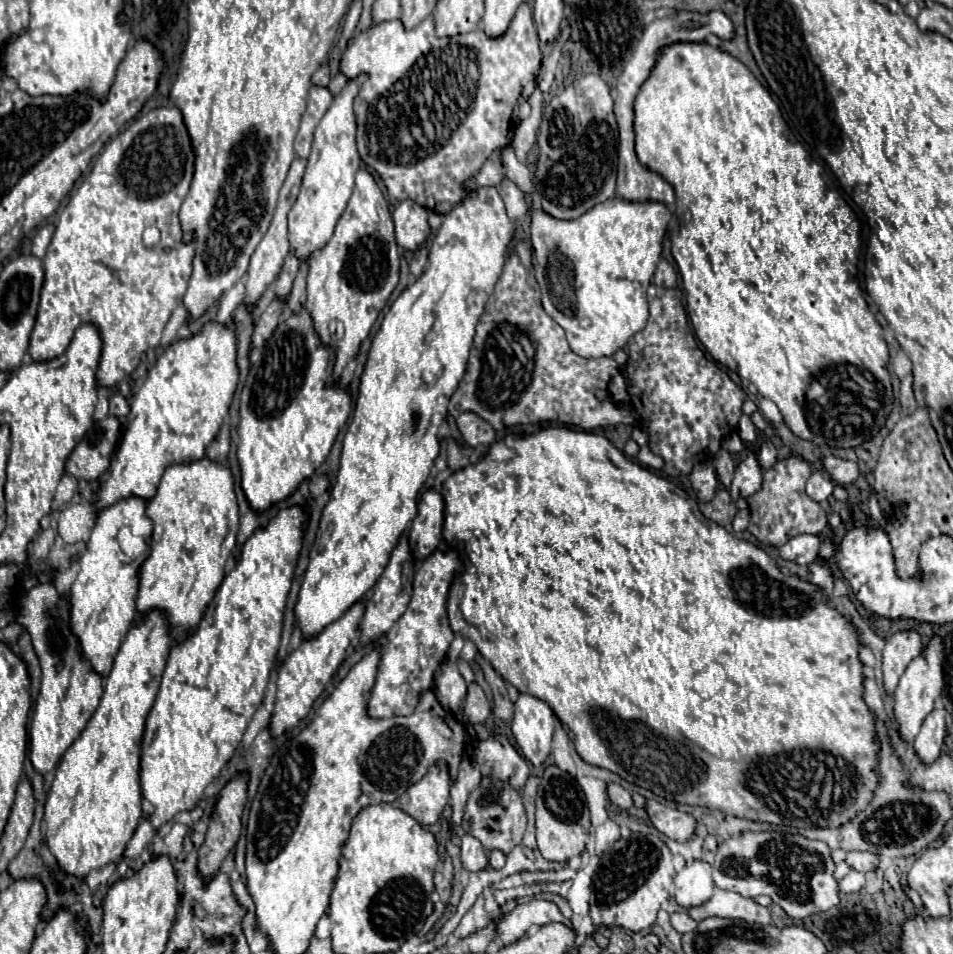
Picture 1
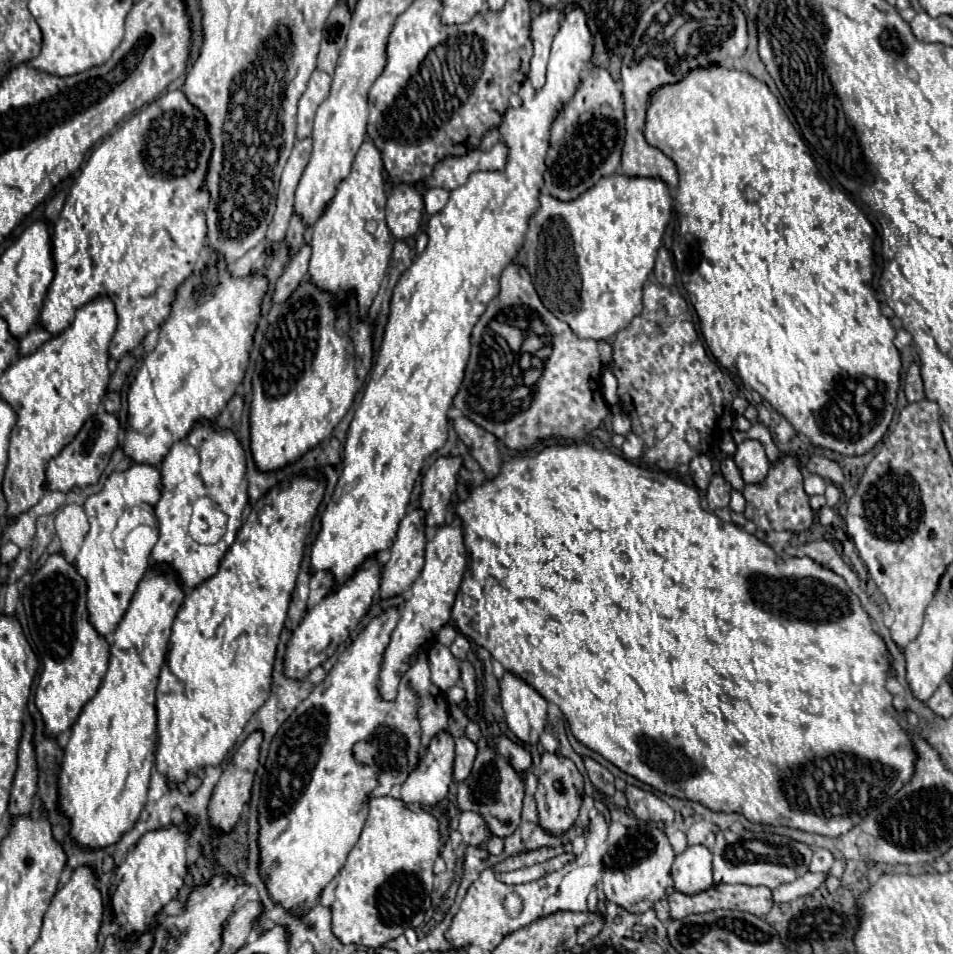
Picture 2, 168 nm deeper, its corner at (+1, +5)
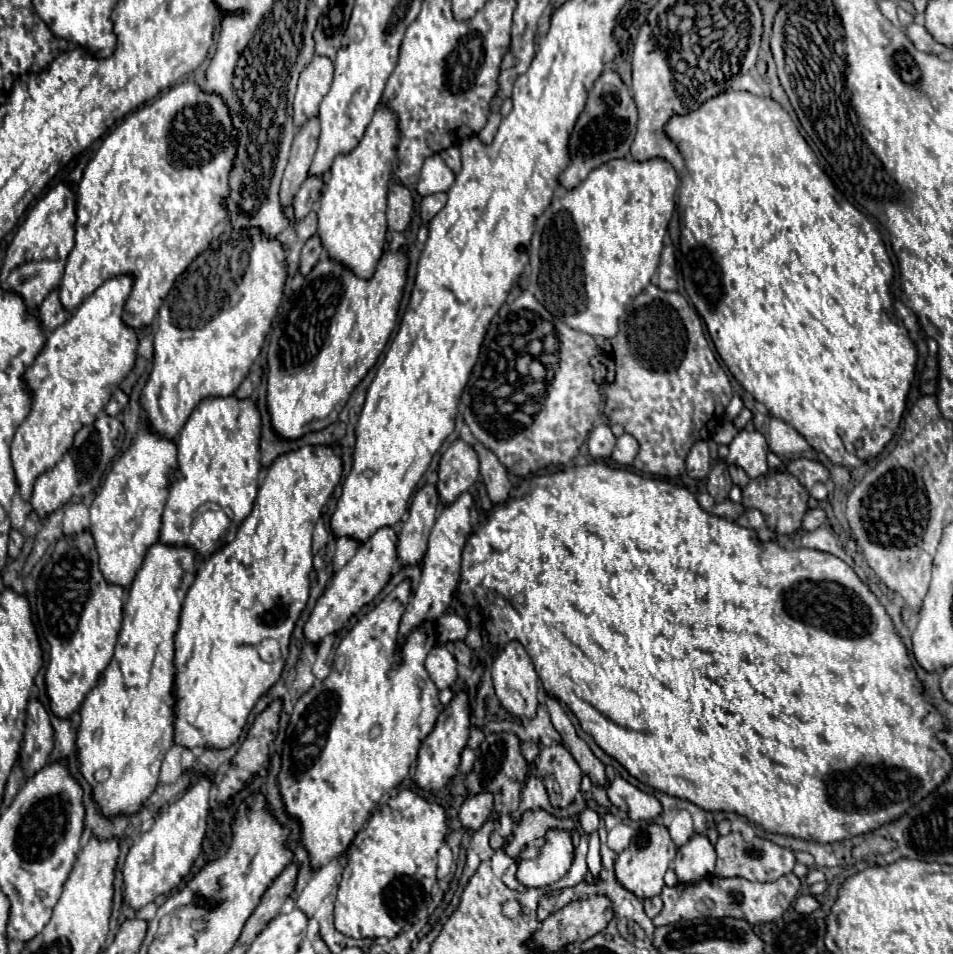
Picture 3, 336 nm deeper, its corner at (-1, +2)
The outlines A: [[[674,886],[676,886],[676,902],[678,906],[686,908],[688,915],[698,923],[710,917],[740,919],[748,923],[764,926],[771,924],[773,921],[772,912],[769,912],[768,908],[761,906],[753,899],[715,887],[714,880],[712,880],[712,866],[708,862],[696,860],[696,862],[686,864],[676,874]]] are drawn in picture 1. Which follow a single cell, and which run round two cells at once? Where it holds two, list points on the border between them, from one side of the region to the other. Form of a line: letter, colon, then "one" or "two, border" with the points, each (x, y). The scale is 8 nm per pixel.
A: two, border (714, 886), (712, 893), (703, 903), (688, 910)

